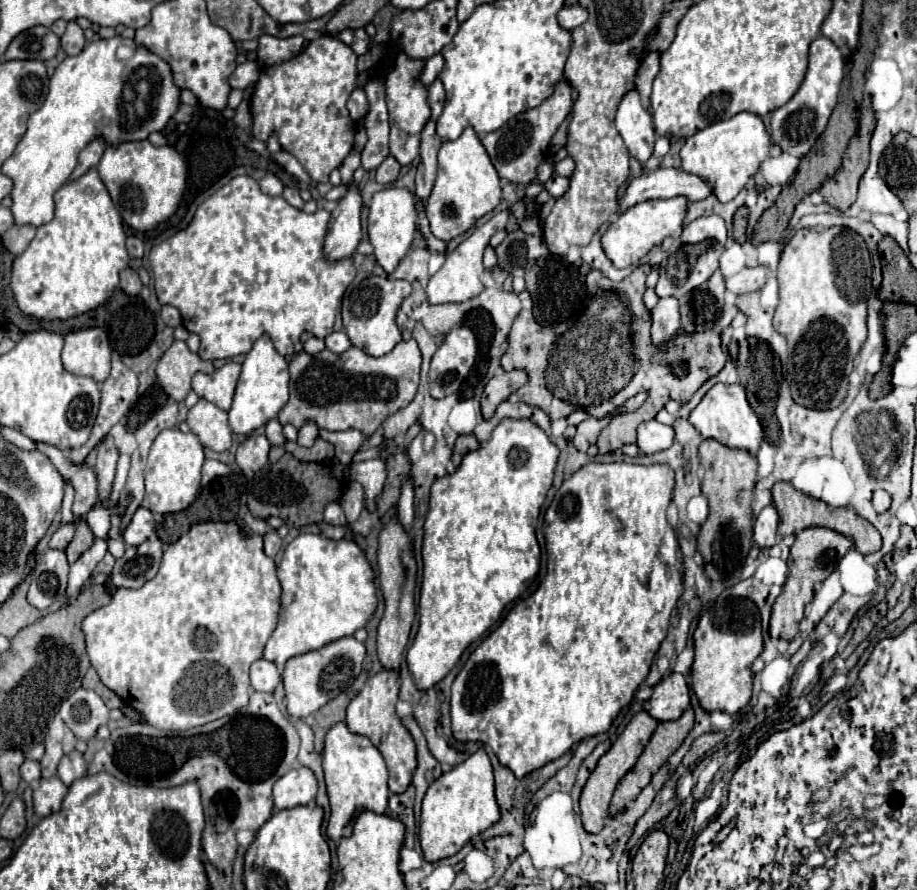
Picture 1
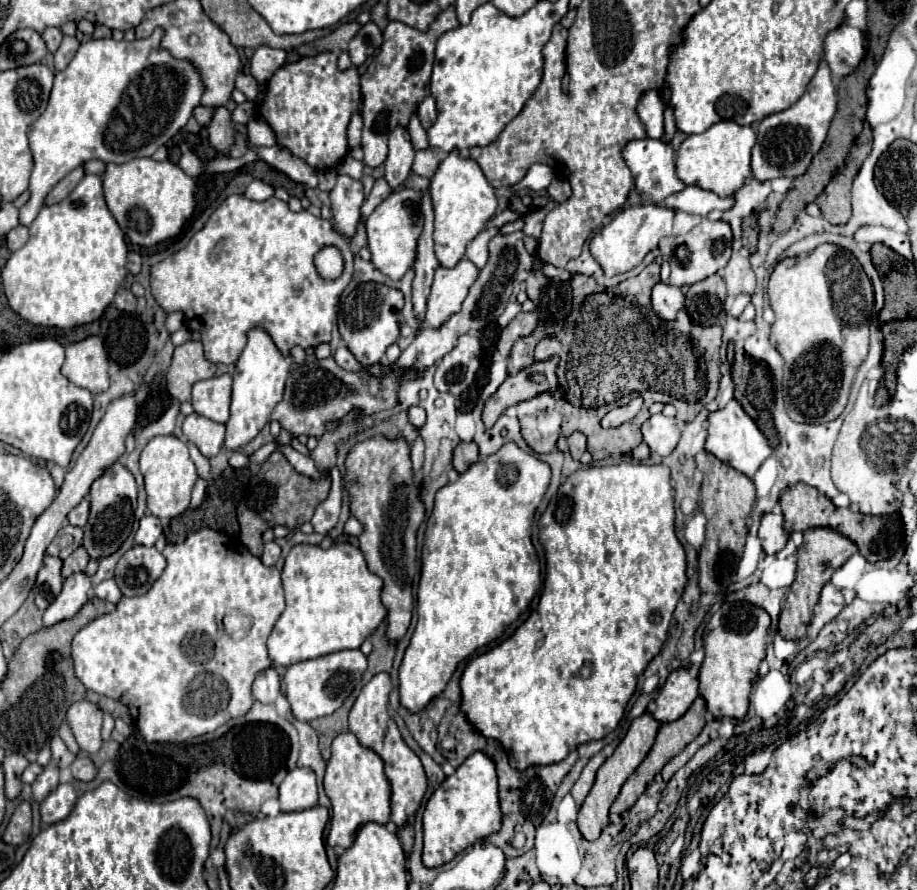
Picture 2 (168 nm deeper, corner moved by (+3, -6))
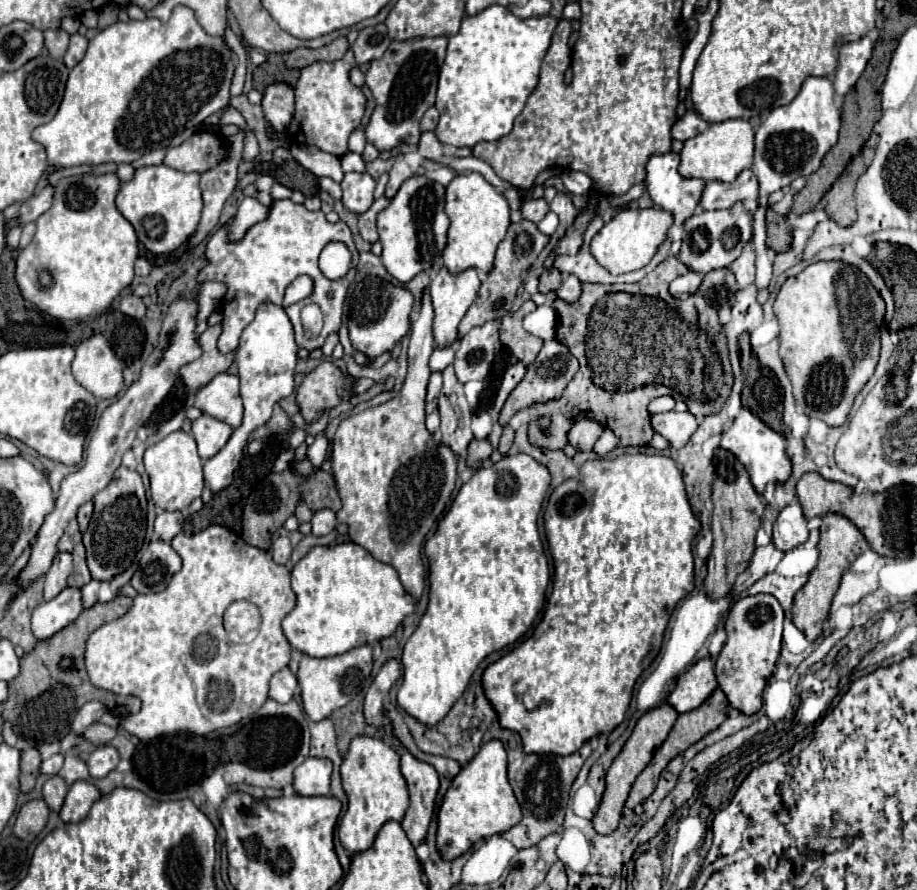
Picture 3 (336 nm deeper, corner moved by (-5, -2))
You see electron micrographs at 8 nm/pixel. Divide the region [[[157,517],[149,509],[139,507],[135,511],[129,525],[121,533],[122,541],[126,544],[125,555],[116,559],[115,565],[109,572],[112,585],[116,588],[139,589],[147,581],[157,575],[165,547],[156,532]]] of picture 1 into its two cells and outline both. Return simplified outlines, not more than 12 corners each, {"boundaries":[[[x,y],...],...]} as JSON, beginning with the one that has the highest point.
{"boundaries":[[[139,507],[121,533],[126,546],[137,547],[156,532],[157,517]],[[155,533],[126,546],[109,572],[116,588],[157,575],[165,547]]]}

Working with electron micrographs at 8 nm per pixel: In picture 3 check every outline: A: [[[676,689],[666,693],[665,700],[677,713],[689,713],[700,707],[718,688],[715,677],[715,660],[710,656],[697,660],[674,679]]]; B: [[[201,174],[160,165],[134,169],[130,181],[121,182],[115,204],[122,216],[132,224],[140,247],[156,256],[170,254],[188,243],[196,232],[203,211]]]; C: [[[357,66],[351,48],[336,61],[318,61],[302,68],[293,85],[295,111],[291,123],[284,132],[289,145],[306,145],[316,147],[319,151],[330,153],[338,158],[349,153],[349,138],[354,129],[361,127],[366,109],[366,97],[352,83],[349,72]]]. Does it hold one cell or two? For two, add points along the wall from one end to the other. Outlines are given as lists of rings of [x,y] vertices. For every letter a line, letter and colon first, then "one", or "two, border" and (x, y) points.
A: one
B: one
C: one

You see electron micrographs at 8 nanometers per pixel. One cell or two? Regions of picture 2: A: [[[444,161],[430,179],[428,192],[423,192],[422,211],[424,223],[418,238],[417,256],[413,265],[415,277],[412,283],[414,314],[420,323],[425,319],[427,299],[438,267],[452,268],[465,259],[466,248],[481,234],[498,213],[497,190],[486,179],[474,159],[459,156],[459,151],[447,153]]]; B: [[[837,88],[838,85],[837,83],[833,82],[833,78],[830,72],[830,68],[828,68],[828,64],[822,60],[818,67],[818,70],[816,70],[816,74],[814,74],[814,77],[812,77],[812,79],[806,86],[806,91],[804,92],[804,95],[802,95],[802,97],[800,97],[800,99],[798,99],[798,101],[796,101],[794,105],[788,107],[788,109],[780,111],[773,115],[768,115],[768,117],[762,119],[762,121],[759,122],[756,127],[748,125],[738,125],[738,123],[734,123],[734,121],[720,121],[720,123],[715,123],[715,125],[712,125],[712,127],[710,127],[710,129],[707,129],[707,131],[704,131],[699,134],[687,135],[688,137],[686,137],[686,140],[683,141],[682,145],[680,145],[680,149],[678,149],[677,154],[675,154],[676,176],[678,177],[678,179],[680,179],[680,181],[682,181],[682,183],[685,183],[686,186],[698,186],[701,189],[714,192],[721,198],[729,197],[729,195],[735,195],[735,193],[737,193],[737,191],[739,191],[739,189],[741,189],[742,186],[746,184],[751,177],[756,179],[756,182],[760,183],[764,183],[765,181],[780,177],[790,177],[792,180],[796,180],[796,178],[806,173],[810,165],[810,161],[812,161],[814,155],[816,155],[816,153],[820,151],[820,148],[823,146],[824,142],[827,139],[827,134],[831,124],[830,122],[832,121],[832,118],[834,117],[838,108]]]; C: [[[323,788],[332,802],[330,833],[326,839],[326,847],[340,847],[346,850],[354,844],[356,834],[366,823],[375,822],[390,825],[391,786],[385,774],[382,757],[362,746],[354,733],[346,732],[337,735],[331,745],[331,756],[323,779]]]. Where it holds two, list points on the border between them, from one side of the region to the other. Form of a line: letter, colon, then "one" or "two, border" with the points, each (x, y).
A: two, border (428, 192), (433, 213), (433, 248), (435, 256), (441, 265)
B: two, border (755, 127), (756, 137), (750, 149), (749, 165), (752, 176)
C: one

